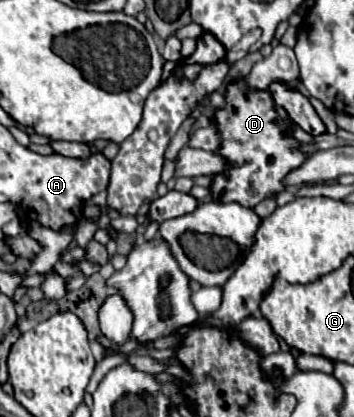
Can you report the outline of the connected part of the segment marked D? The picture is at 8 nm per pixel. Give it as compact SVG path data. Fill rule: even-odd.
M244 82L228 88L226 108L216 110L216 124L224 140L218 152L232 162L228 174L214 178L212 190L218 202L238 202L246 208L254 208L260 200L280 192L284 188L282 178L306 160L306 156L296 150L298 142L284 132L284 122L274 110L272 96L268 92L250 92Z

